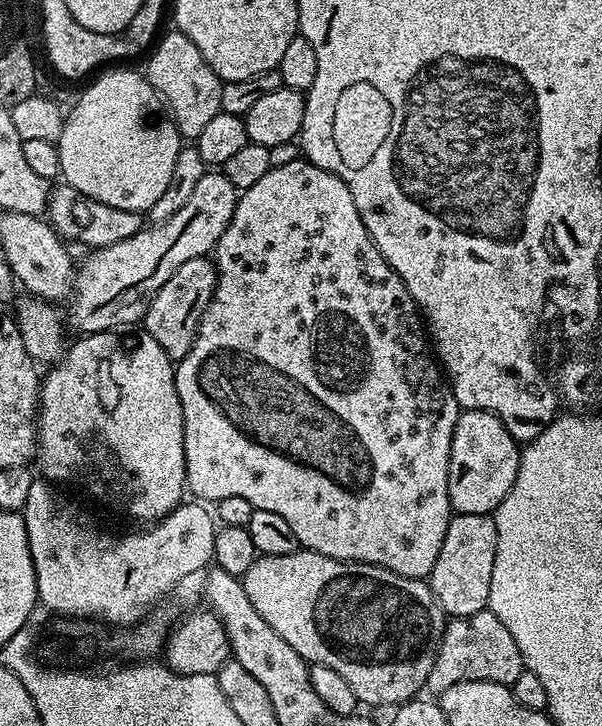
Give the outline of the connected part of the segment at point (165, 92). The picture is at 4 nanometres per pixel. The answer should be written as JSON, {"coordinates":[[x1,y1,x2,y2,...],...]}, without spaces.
{"coordinates":[[179,30,171,31,166,34,164,32,155,41,150,52,152,57,148,60,146,79,148,85,166,105,167,115,175,122,181,137,195,138,198,134,202,134,210,118,221,112,222,81,218,74,214,74,214,70,210,70,206,58,202,58,202,50,198,50,198,46,194,46,194,42,186,38,186,34,182,34]]}

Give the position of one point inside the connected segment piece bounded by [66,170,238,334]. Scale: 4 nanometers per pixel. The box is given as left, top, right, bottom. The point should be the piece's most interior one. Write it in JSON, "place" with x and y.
{"place":[113,286]}

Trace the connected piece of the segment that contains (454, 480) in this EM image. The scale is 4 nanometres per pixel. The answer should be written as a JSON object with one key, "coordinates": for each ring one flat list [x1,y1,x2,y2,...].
{"coordinates":[[463,409,450,442,448,489,453,513,483,516,495,513,514,486,521,451,521,445,497,416,486,410]]}

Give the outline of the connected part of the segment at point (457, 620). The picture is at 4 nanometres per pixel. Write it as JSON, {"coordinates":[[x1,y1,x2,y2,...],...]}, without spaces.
{"coordinates":[[482,611,469,616,457,616,449,619,444,626,442,642,438,646,438,654,434,658,434,666,430,666,427,691,432,691,433,697,439,698,450,686,458,686,458,682,494,682,495,684,511,685,518,674,525,672,522,650,518,650,518,642,510,635,510,630,498,622,498,618,490,611]]}

